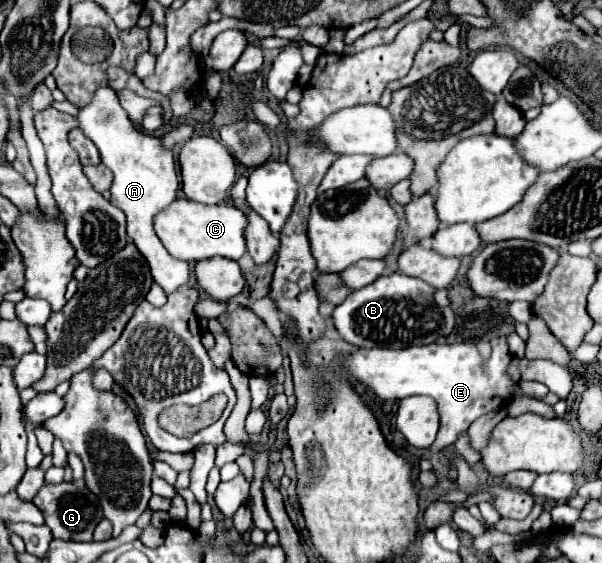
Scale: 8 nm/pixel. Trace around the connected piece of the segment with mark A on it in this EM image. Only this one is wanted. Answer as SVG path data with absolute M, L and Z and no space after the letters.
M98 88L94 92L92 102L80 108L74 118L78 122L78 128L84 132L84 136L96 144L102 164L108 166L114 174L114 182L110 188L112 192L110 202L126 214L128 236L134 240L140 254L148 260L154 282L160 284L166 294L172 294L180 286L186 286L190 282L188 262L174 258L164 248L164 244L160 242L154 230L154 216L176 200L178 176L176 176L172 152L164 150L156 136L142 134L134 128L112 88Z

